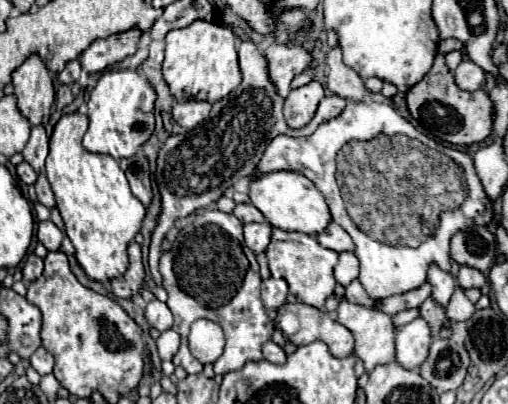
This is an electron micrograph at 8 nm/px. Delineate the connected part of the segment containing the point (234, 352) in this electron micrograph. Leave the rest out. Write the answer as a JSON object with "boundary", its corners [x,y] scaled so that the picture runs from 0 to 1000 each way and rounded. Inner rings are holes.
{"boundary":[[[407,517],[384,532],[372,562],[360,562],[341,601],[341,616],[317,631],[313,671],[321,681],[321,710],[333,725],[329,755],[341,770],[341,814],[356,829],[356,859],[341,884],[344,903],[356,903],[368,926],[394,923],[400,903],[380,884],[370,856],[374,807],[384,790],[404,785],[431,800],[443,819],[443,874],[423,894],[423,923],[443,928],[470,918],[486,894],[514,894],[514,859],[533,839],[541,804],[530,795],[526,770],[510,740],[510,656],[502,631],[478,601],[478,552],[431,517]],[[404,671],[404,676],[380,676]],[[423,671],[423,730],[419,700],[411,700]]]}

